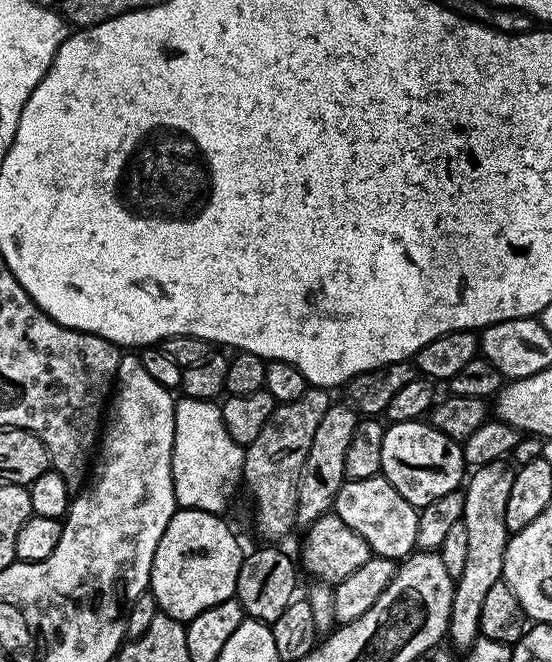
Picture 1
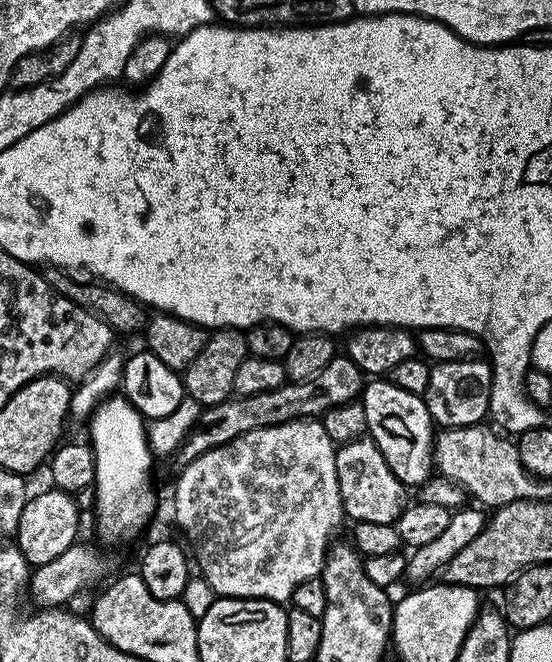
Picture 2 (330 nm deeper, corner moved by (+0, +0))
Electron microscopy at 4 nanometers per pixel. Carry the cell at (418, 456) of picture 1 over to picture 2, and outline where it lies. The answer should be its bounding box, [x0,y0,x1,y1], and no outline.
[362,378,434,486]

